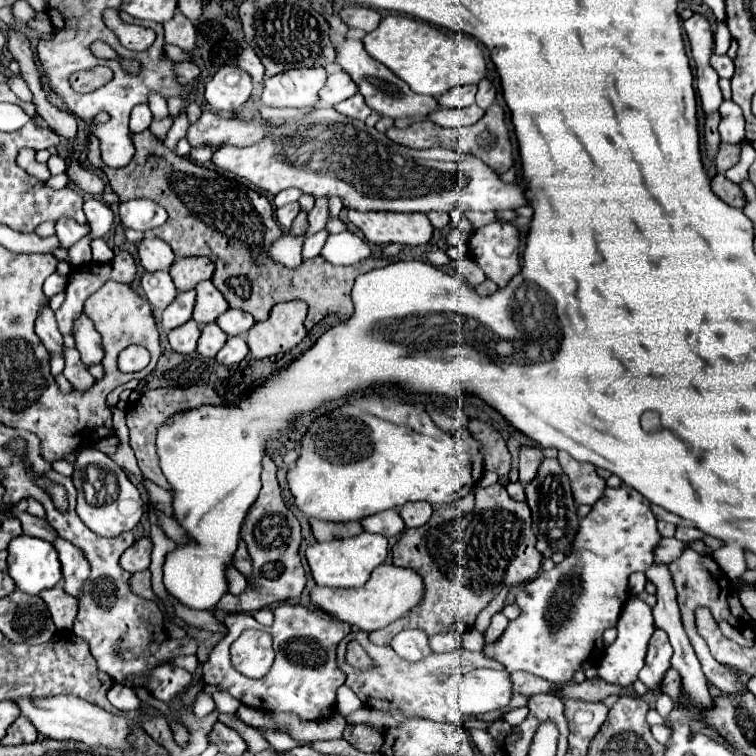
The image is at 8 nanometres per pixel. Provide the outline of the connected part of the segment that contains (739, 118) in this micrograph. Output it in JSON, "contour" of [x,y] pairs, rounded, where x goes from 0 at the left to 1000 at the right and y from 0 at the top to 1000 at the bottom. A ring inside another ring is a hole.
{"contour":[[[971,134],[952,139],[952,179],[958,189],[976,189],[984,184],[984,152]]]}

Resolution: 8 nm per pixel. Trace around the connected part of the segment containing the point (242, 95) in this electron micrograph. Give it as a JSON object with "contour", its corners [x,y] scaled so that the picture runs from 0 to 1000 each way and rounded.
{"contour":[[[296,86],[275,110],[272,110],[272,134],[280,144],[317,147],[317,142],[333,128],[336,112],[325,94],[317,89]]]}

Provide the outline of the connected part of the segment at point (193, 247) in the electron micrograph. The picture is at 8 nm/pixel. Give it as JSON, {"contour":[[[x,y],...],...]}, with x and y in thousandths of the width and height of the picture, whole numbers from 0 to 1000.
{"contour":[[[188,173],[175,179],[180,205],[161,224],[140,221],[132,208],[132,192],[127,181],[119,179],[116,210],[124,221],[135,224],[143,231],[143,239],[159,266],[172,261],[180,263],[201,263],[222,279],[222,290],[214,300],[204,306],[204,313],[220,319],[235,340],[251,337],[275,337],[286,348],[286,358],[280,374],[296,390],[307,409],[320,409],[331,414],[339,425],[352,425],[357,419],[357,409],[365,401],[397,396],[407,403],[407,425],[405,435],[410,438],[418,427],[423,427],[434,414],[466,417],[466,396],[463,385],[468,369],[476,361],[487,361],[497,353],[521,348],[521,340],[487,340],[476,348],[447,353],[431,345],[425,337],[402,344],[394,356],[378,356],[365,345],[357,345],[354,329],[360,319],[376,311],[368,303],[368,292],[362,290],[362,279],[352,258],[325,247],[323,242],[310,242],[286,226],[265,221],[251,210],[241,210],[225,197],[220,197],[198,173]]]}

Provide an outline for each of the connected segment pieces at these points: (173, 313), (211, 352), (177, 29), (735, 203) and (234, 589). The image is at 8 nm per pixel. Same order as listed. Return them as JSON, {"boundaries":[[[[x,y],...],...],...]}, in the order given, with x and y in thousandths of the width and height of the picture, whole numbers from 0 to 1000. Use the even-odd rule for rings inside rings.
{"boundaries":[[[[243,385],[235,388],[233,396],[217,409],[214,414],[214,433],[220,438],[238,433],[241,427],[246,427],[254,419],[254,409],[257,409],[257,396],[259,396],[259,385]]],[[[275,427],[267,433],[267,443],[262,448],[262,467],[270,472],[283,472],[299,454],[302,443],[286,430],[286,427]]],[[[233,15],[230,22],[217,30],[217,52],[225,60],[235,60],[246,67],[257,67],[257,62],[259,62],[257,60],[259,38],[238,15]]],[[[950,229],[950,231],[942,237],[942,253],[944,253],[955,266],[960,266],[960,269],[968,271],[968,274],[984,274],[984,269],[987,269],[981,250],[979,250],[974,242],[963,239],[955,229]]],[[[310,747],[299,750],[299,769],[302,769],[302,782],[307,787],[317,787],[325,779],[325,763]]]]}

